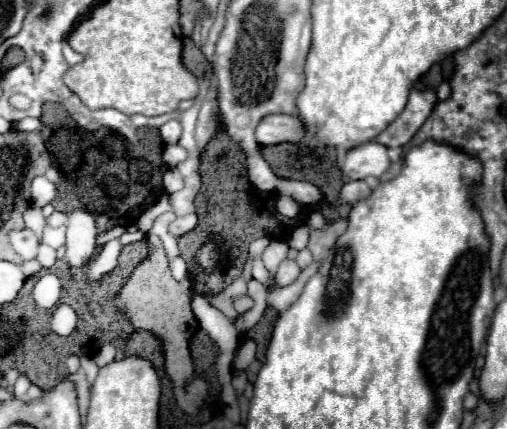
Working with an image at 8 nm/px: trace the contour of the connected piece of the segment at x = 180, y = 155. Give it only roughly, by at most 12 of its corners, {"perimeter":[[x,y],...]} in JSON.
{"perimeter":[[178,144],[166,146],[162,154],[170,168],[186,160],[188,152]]}

